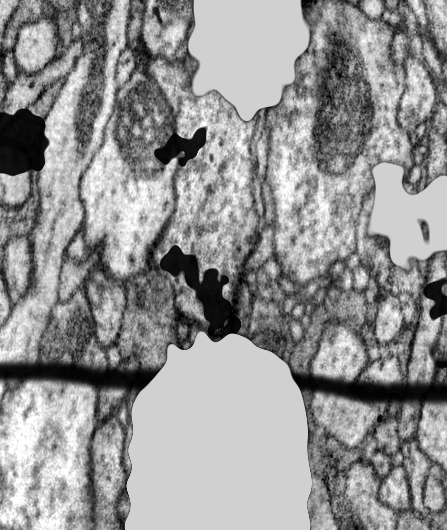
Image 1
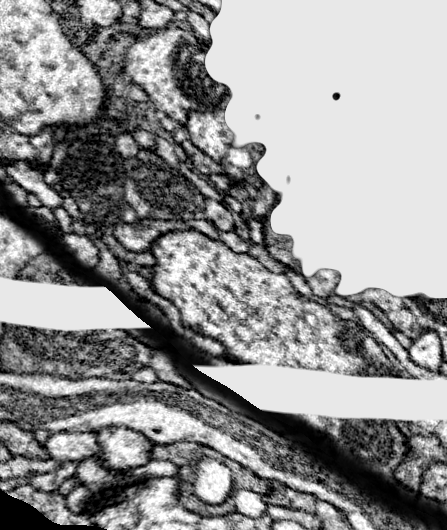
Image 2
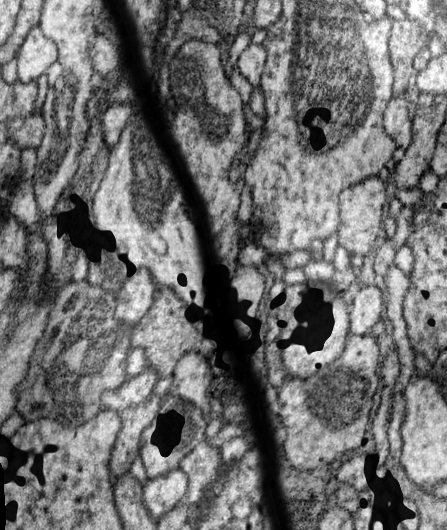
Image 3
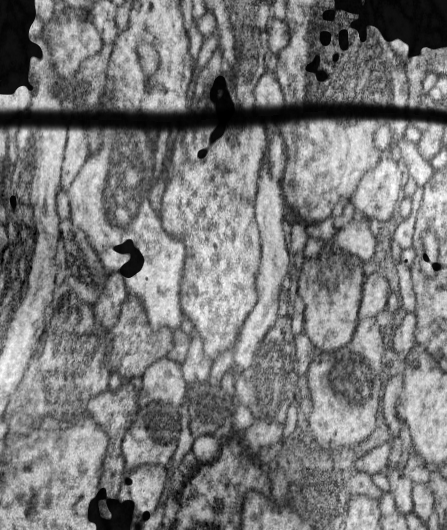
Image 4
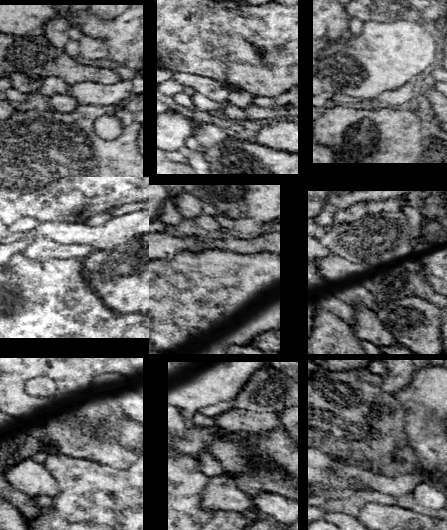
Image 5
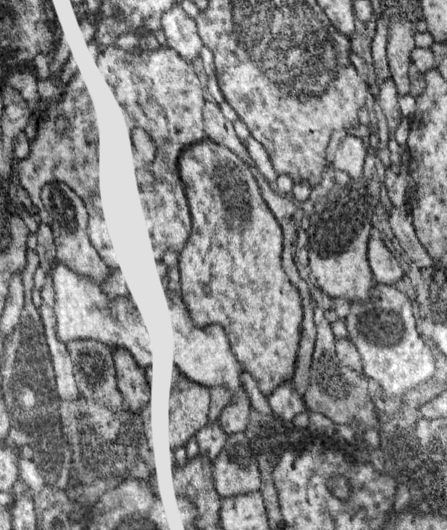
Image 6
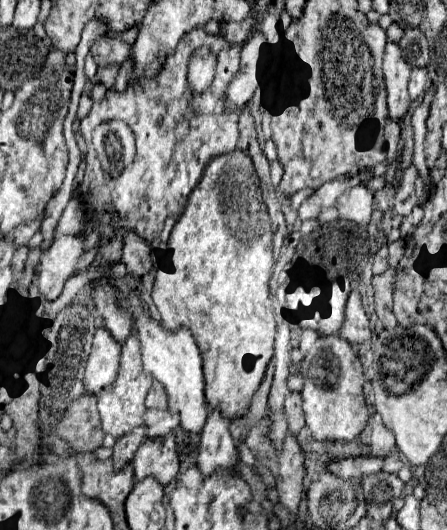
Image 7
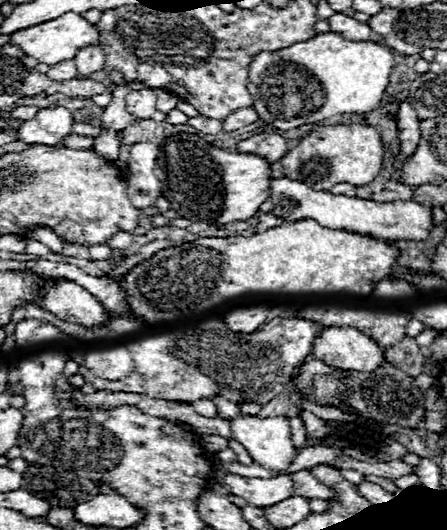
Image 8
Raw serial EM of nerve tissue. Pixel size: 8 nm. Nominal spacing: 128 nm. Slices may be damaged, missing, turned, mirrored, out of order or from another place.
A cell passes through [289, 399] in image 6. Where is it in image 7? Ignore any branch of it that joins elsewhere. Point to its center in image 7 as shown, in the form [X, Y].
[218, 449]

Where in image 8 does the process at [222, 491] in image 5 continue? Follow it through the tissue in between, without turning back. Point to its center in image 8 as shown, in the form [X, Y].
[215, 505]

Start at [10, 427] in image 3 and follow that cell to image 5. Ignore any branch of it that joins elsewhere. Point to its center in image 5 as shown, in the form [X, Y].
[425, 495]

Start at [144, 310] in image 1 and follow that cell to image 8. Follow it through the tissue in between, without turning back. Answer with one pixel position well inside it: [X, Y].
[386, 323]

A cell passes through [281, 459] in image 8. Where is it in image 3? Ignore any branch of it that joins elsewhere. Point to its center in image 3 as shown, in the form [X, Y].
[143, 215]

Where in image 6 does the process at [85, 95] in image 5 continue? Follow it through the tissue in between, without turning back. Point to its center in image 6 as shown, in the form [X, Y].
[388, 97]

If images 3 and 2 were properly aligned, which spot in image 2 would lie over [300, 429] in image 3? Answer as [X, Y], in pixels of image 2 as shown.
[156, 84]

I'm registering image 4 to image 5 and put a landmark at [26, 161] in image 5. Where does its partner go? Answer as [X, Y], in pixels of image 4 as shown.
[353, 95]

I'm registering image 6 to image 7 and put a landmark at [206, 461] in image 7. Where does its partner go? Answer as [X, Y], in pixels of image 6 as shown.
[288, 452]

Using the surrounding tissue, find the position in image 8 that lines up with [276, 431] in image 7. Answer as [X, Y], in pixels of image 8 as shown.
[383, 211]

